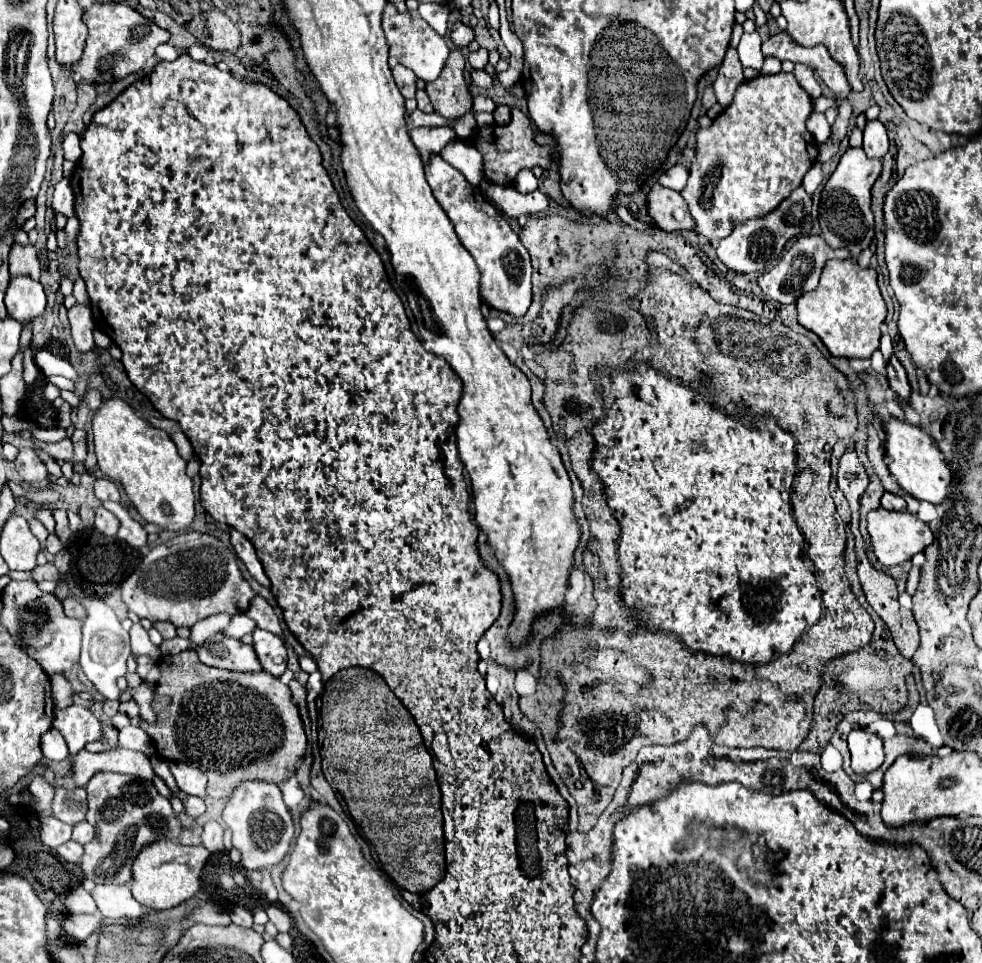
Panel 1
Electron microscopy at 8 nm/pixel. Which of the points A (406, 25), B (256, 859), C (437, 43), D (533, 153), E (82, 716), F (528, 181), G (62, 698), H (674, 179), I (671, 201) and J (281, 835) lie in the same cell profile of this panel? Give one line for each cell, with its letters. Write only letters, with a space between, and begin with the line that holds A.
A C
B J
D
E
F
G
H
I

